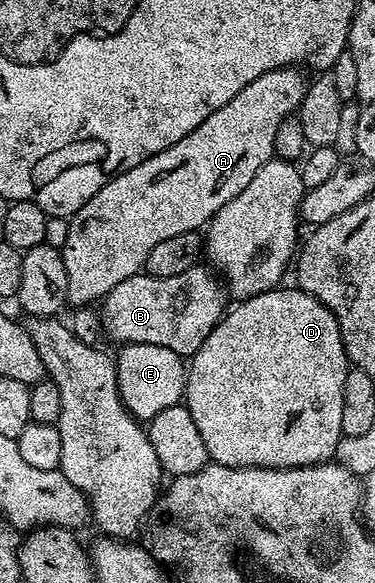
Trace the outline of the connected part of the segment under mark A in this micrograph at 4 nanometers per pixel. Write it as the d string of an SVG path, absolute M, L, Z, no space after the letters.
M298 68L273 70L252 80L252 84L248 84L248 88L240 88L224 108L216 108L204 124L192 128L184 140L176 140L172 148L164 148L164 152L156 152L156 156L136 164L136 168L117 174L104 184L104 188L100 188L100 192L96 192L96 196L92 196L92 200L88 200L88 204L70 215L67 240L60 253L68 276L66 300L71 307L89 307L112 292L120 280L143 273L148 252L152 252L160 240L180 236L180 232L201 231L212 215L228 204L228 200L240 196L240 192L248 188L252 176L256 176L256 172L275 157L274 145L278 142L282 121L289 114L291 117L302 103L308 82L302 79L301 72Z

